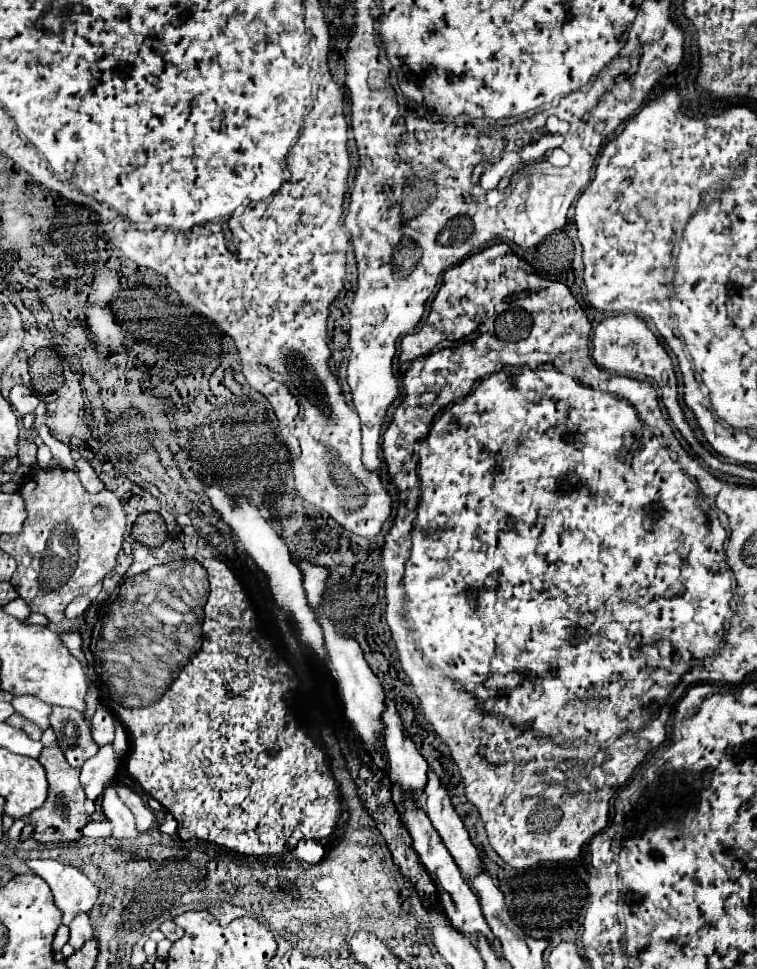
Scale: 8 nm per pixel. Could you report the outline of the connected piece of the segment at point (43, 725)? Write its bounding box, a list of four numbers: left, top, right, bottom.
[12,696,50,732]

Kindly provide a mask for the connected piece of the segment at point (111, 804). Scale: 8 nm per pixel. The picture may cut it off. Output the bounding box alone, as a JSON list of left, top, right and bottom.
[102,784,140,840]

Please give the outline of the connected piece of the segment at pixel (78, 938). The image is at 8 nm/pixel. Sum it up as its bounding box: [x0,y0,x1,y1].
[68,912,94,950]

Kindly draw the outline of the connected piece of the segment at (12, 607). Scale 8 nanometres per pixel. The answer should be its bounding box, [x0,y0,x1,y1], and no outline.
[4,598,30,620]

